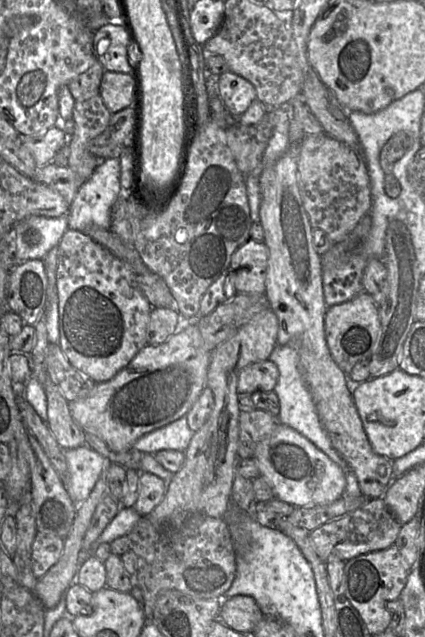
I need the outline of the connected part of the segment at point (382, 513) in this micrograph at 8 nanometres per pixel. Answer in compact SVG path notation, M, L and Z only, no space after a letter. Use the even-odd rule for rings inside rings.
M376 498L367 500L358 509L311 531L311 540L317 555L324 562L332 559L347 562L359 555L389 548L395 544L401 527L384 499Z

